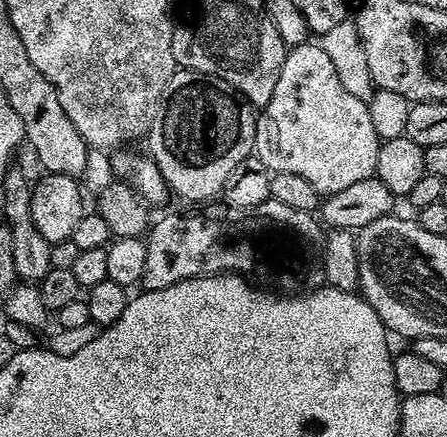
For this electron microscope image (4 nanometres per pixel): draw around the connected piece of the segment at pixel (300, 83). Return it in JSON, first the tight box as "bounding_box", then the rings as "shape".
{"bounding_box":[253,41,380,197],"shape":[[[307,41],[291,47],[280,69],[276,89],[272,89],[272,97],[261,108],[254,124],[253,154],[267,172],[296,173],[296,177],[304,177],[322,197],[340,193],[340,189],[356,181],[375,178],[380,140],[376,129],[372,129],[372,117],[368,117],[366,105],[367,100],[352,97],[352,93],[340,85],[340,77],[336,77],[328,53],[324,53],[317,42]]]}

